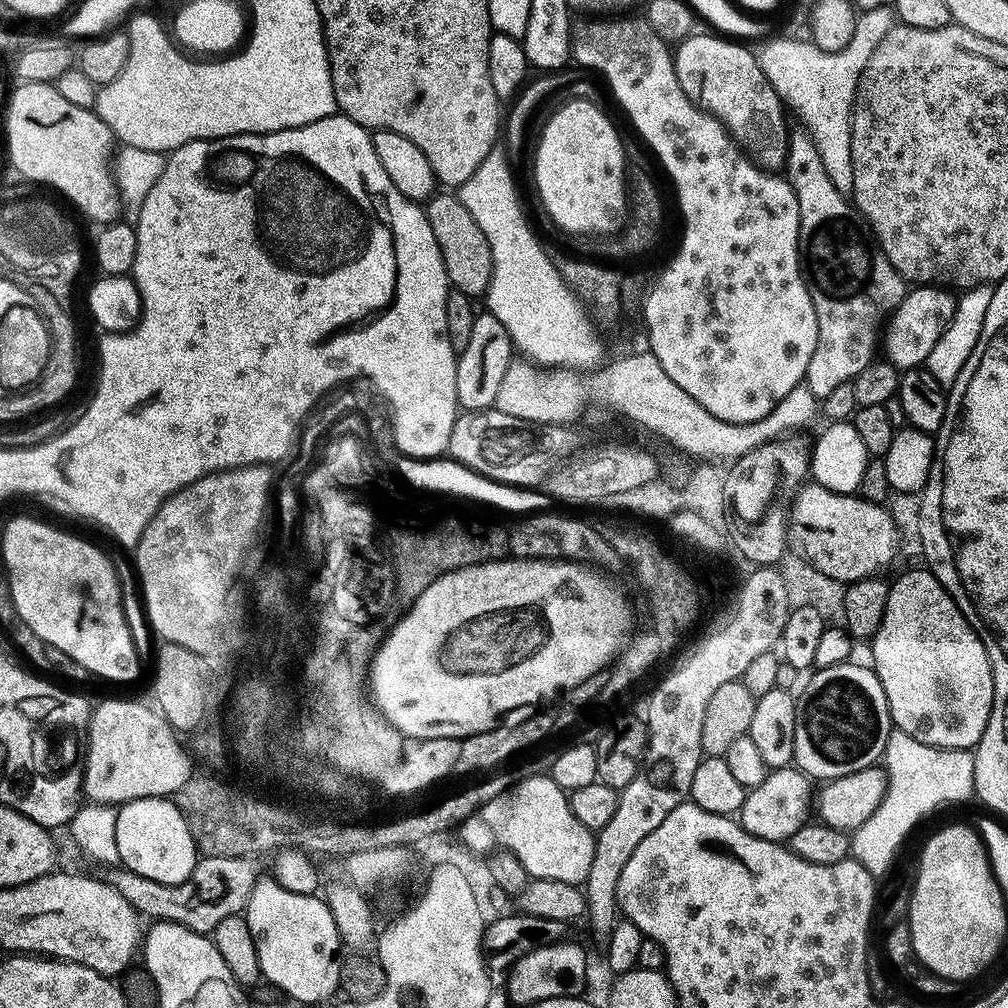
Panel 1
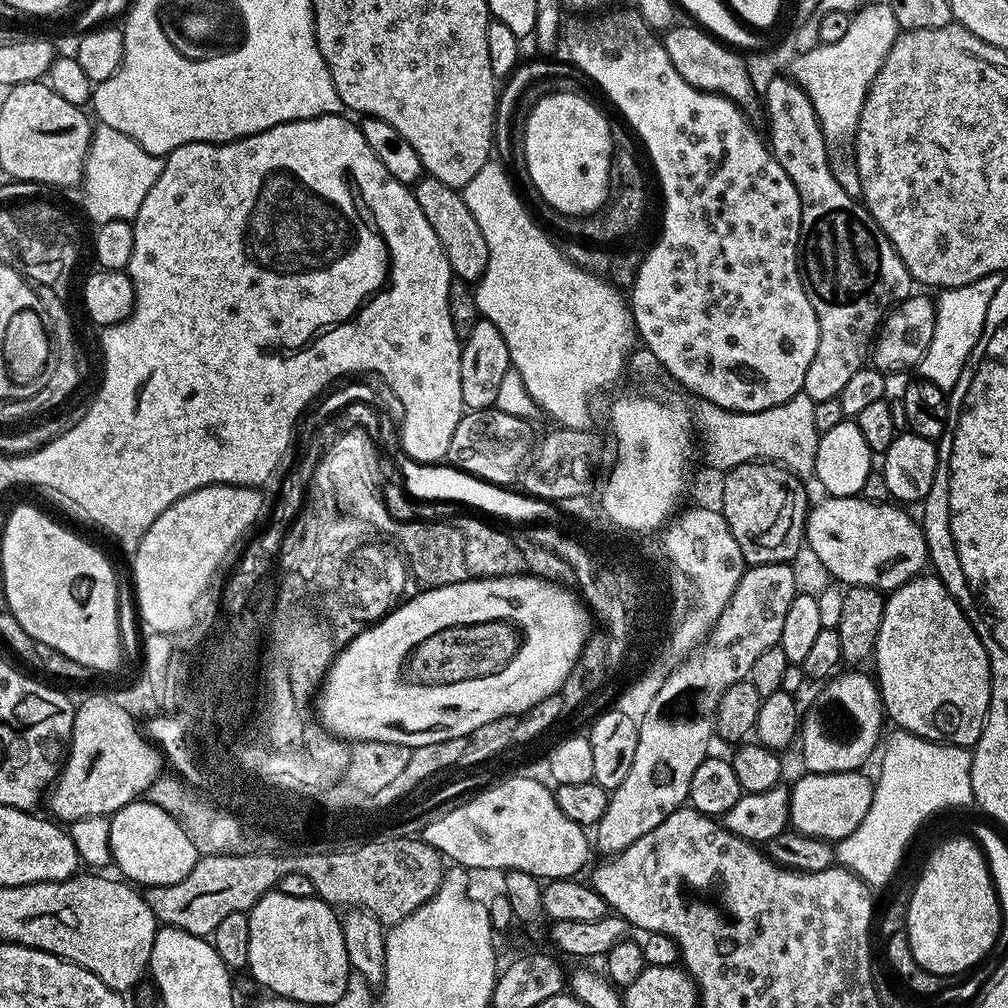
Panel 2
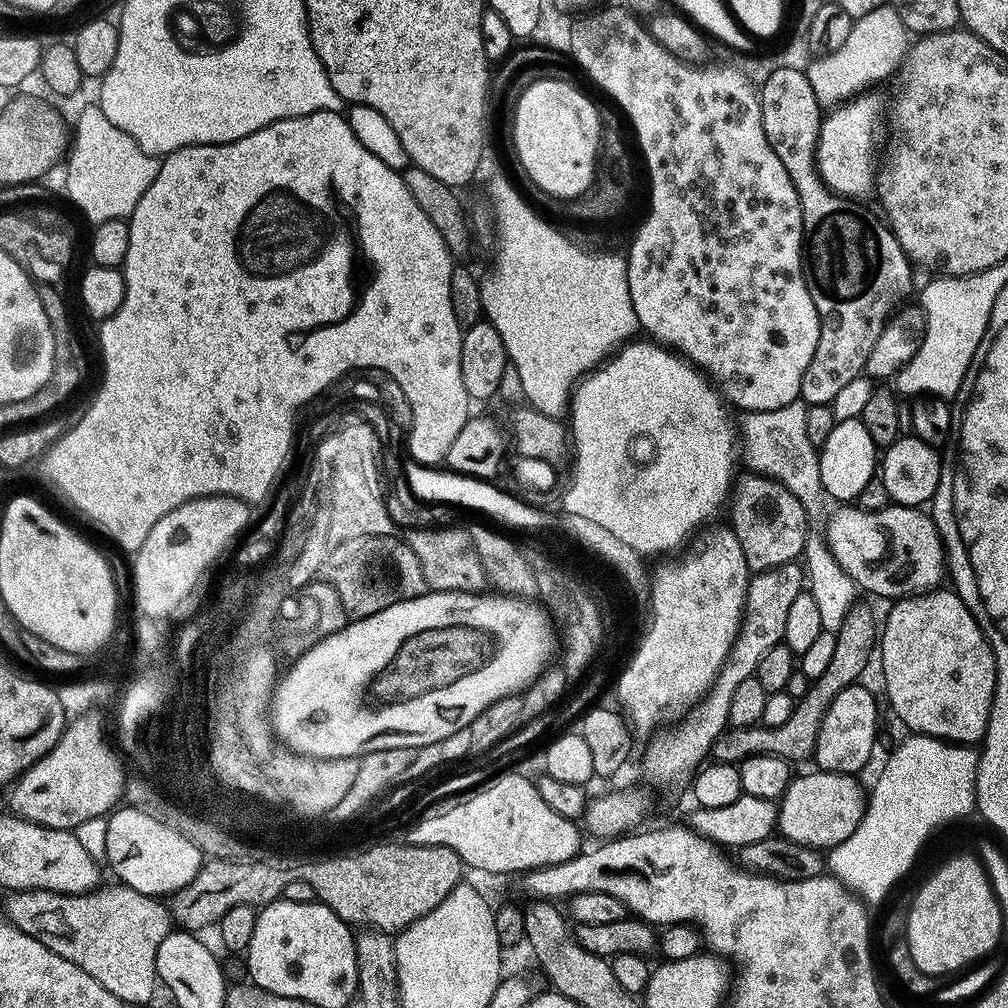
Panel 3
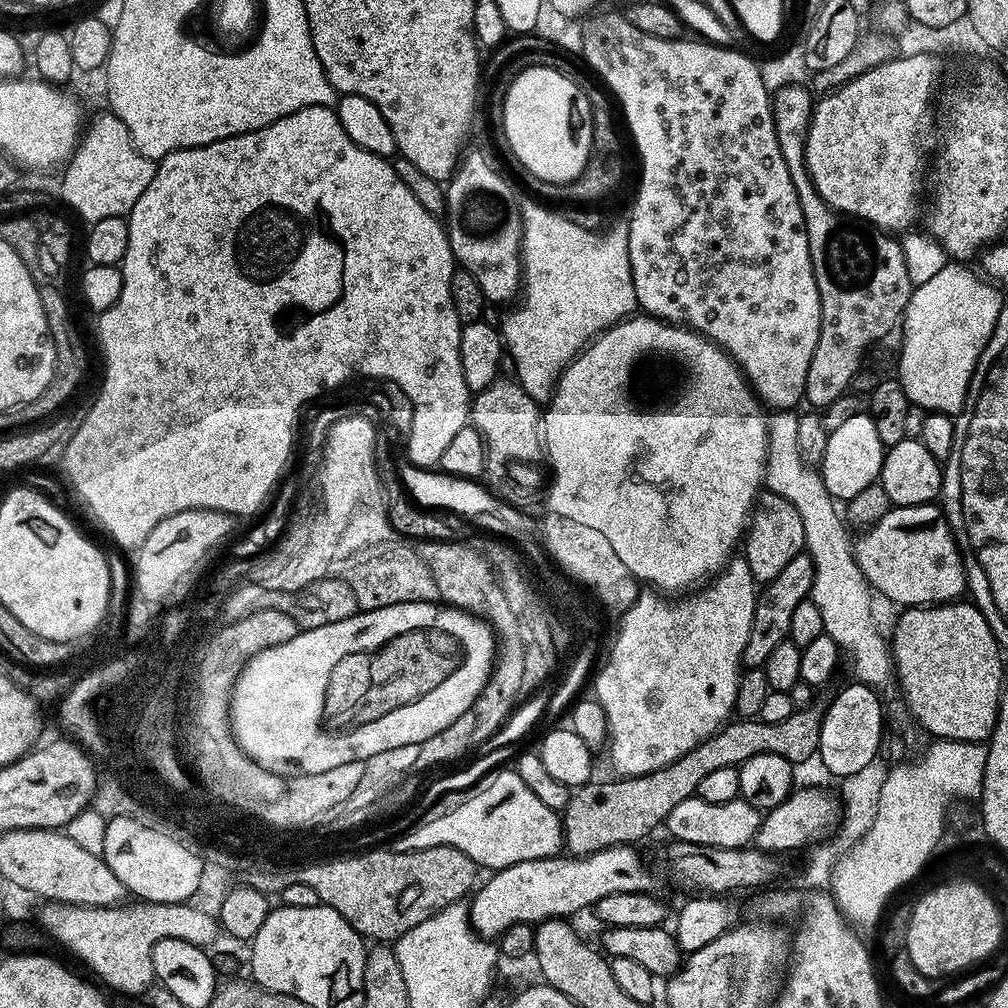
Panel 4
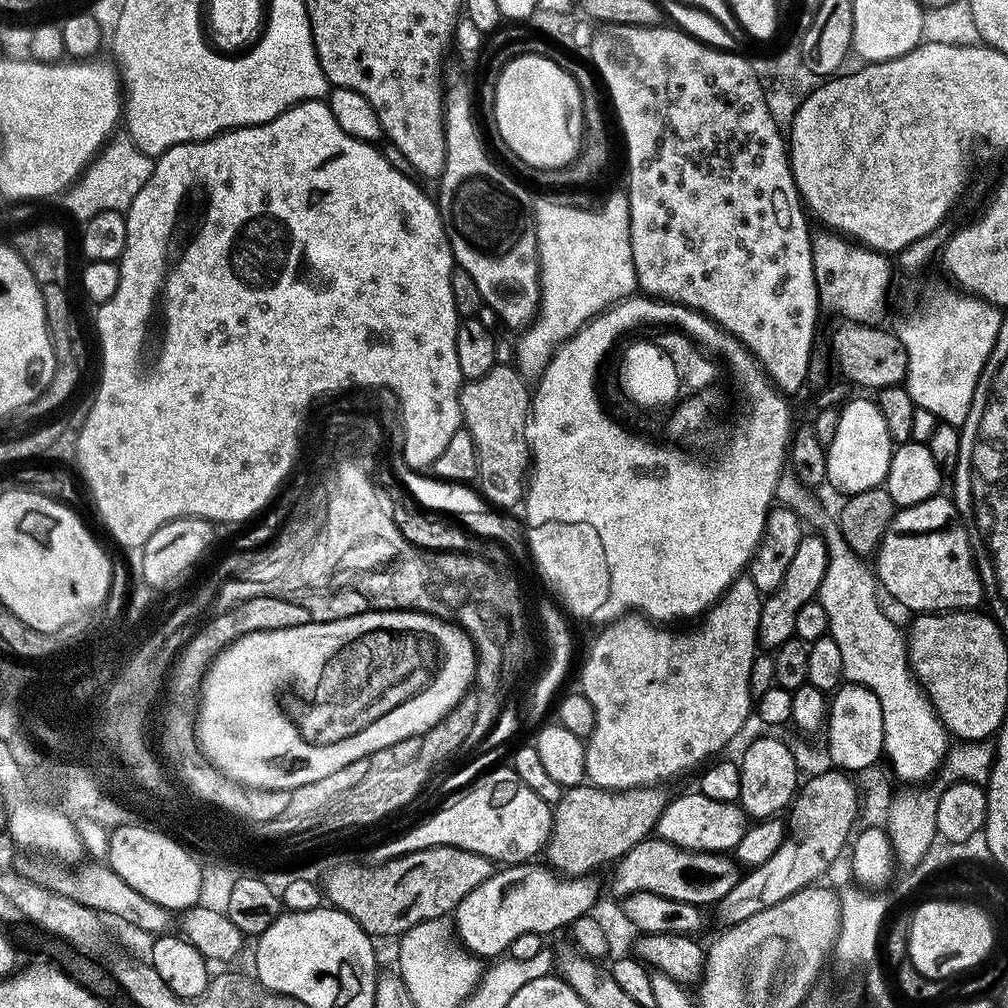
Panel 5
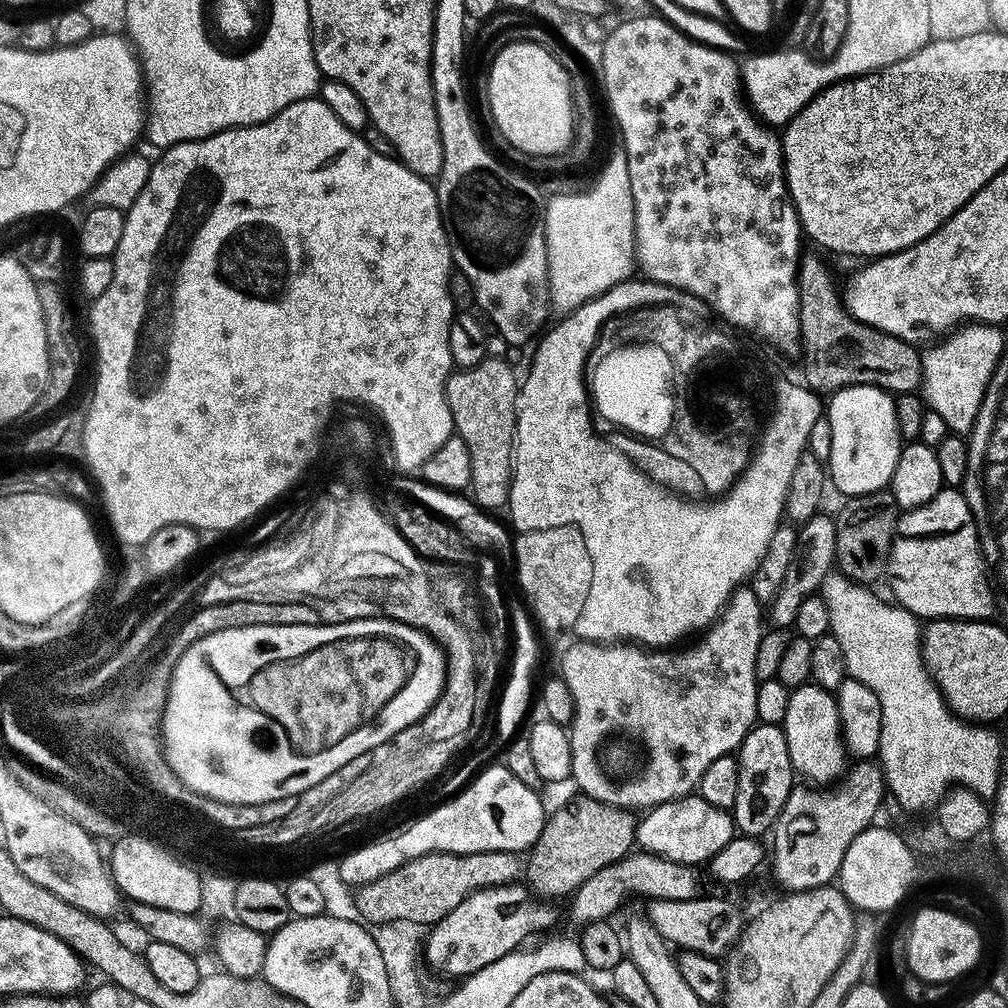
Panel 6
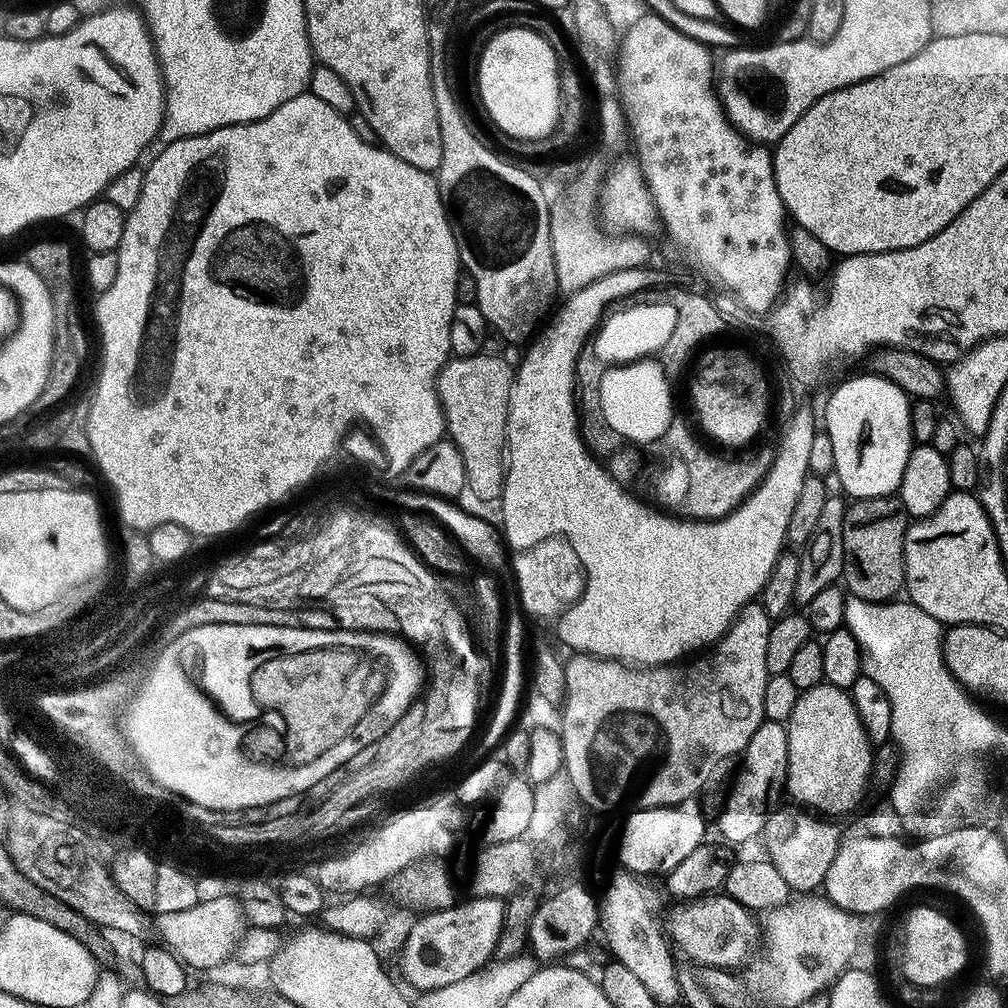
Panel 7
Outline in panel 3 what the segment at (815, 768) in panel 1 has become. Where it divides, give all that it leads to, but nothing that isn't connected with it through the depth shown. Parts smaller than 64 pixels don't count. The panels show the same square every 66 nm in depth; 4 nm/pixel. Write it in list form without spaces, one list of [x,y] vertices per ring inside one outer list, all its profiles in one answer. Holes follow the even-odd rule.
[[[863,683],[851,684],[842,690],[818,730],[818,742],[814,753],[814,764],[825,772],[859,773],[859,768],[872,756],[872,747],[876,744],[876,700],[863,688]]]

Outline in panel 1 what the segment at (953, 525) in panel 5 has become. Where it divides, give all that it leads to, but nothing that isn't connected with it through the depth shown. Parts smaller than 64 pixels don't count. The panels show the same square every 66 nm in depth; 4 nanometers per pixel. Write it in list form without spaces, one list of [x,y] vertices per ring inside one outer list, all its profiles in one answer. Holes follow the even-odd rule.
[[[808,482],[796,493],[790,505],[790,536],[800,543],[799,551],[812,567],[832,579],[843,582],[867,580],[884,571],[896,560],[900,552],[900,532],[896,529],[896,520],[887,512],[884,504],[871,504],[869,500],[856,494],[831,492],[821,484]]]

